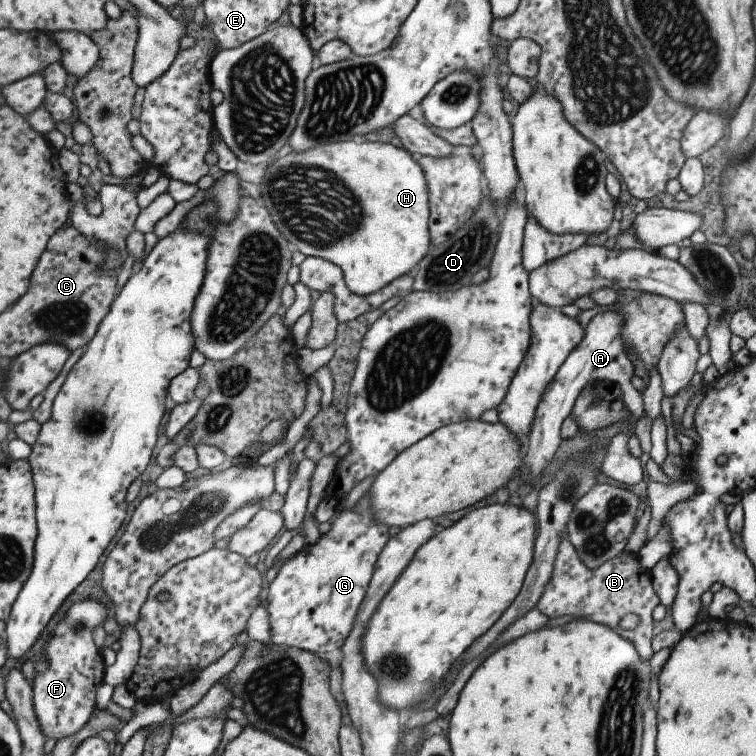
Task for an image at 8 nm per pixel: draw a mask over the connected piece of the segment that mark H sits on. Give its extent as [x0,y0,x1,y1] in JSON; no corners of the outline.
[258,140,430,296]

